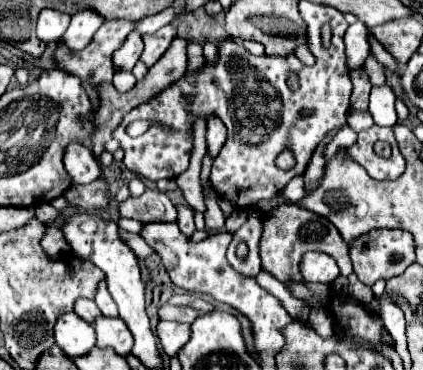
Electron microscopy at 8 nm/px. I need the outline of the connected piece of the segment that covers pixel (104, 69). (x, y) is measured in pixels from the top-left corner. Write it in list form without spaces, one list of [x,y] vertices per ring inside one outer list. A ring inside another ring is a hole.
[[[105,21],[105,23],[99,27],[99,31],[95,33],[93,41],[91,41],[83,51],[71,53],[71,49],[67,49],[65,45],[59,45],[59,49],[57,49],[57,53],[55,53],[57,67],[63,69],[65,73],[77,75],[77,77],[83,81],[83,85],[85,85],[85,89],[87,89],[87,93],[89,93],[95,109],[99,107],[99,101],[97,101],[97,93],[95,93],[93,85],[97,85],[97,83],[101,83],[101,81],[111,81],[111,77],[113,77],[113,73],[115,73],[111,55],[113,55],[115,49],[121,47],[121,43],[123,43],[125,37],[129,35],[129,31],[133,31],[133,27],[135,27],[135,23],[127,23],[127,21]],[[91,75],[93,75],[93,79],[91,79]]]

